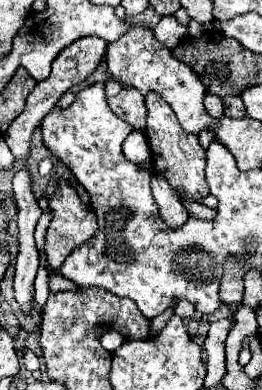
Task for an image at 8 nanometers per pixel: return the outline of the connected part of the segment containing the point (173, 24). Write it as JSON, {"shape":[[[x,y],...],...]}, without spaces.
{"shape":[[[163,17],[159,23],[157,23],[157,27],[153,29],[153,35],[165,45],[165,47],[169,47],[169,49],[175,49],[175,45],[179,45],[179,41],[183,39],[183,37],[187,37],[187,27],[185,25],[181,25],[175,17]]]}

